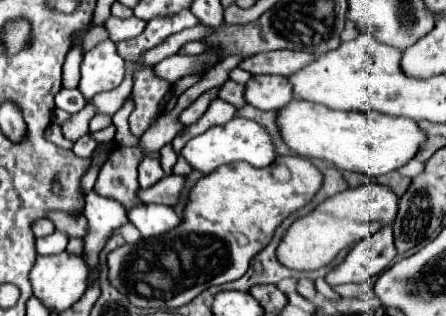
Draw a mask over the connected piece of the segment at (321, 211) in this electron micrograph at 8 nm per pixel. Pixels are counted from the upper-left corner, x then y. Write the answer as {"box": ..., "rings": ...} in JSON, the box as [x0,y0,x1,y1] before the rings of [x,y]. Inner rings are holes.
{"box":[278,185,398,271],"rings":[[[360,185],[324,199],[316,209],[298,217],[278,245],[278,261],[292,271],[314,271],[330,263],[342,249],[356,245],[380,227],[390,225],[398,211],[398,197],[384,185]]]}

